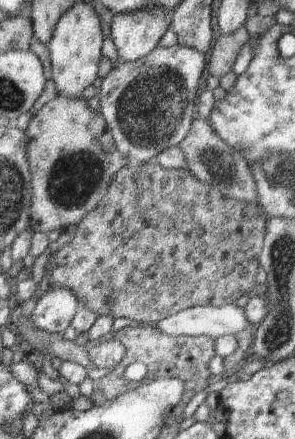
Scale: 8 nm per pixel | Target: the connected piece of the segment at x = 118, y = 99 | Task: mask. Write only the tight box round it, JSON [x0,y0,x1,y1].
[99,43,208,163]

